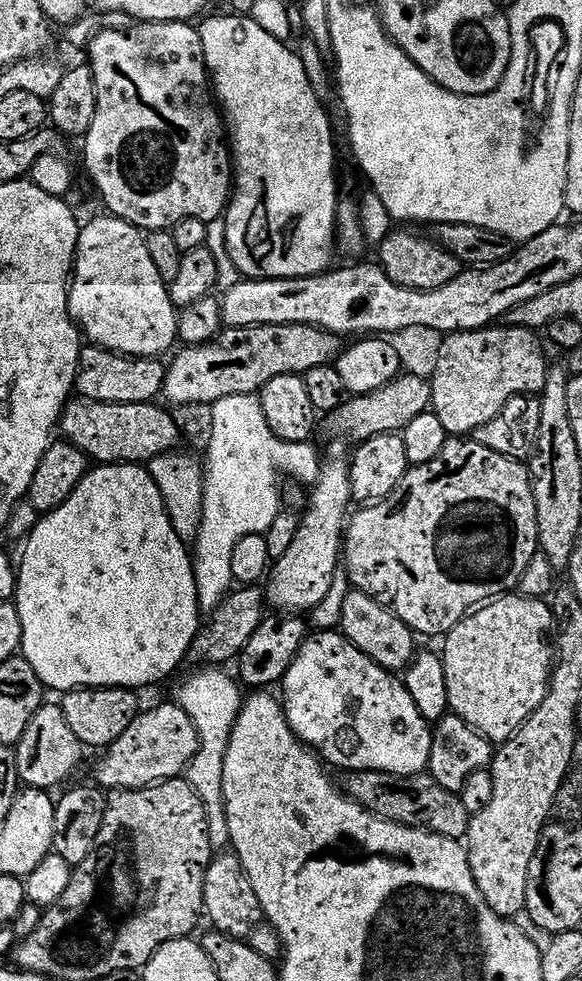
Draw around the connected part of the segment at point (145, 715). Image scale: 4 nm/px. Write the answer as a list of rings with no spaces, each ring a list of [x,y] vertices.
[[[179,703],[164,704],[153,712],[141,711],[123,734],[103,749],[104,757],[96,764],[95,783],[104,790],[125,792],[175,780],[187,764],[189,767],[195,761],[199,747],[200,737],[196,734],[194,722]]]

